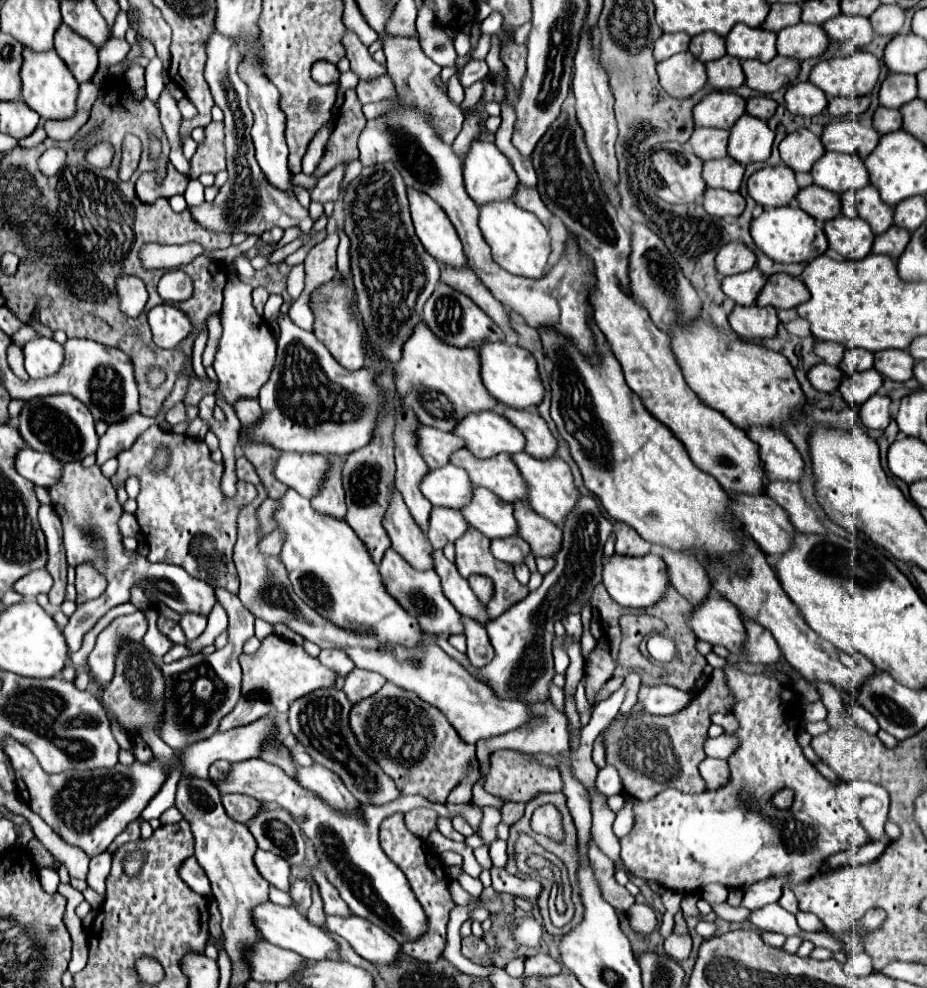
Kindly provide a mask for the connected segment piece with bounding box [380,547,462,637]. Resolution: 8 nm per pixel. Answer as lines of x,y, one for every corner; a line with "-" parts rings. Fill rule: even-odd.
390,547
384,553
384,559
380,563
380,575
382,575
382,583
384,583
386,591
400,603
400,607
404,607
406,613
410,613
418,621
418,625
420,625
420,629
424,633
444,635
444,637
448,637
452,633
462,633
460,613
444,597
442,587
440,587
440,577
436,575
434,569
430,569
430,571
418,571
418,569
410,567
408,561
404,561

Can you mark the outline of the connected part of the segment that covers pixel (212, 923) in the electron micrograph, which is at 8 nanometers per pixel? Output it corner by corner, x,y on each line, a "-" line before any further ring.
213,900
209,905
209,914
210,914
210,920
209,920
209,932
213,936
213,943
216,946
217,949
219,949
219,937
220,934
222,934
221,930
221,914
218,909
218,904
215,900

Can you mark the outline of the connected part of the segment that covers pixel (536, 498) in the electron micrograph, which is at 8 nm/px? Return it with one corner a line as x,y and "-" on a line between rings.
524,451
514,453
514,455
512,455
512,461
516,463
516,467
518,467
522,479
526,481
528,503
532,505
532,509
560,527
560,523
564,521
564,515
566,515
568,511
572,511
572,507
576,505
576,499
578,499
578,495
580,495
580,493
576,491
576,487
574,487
570,467
568,467
560,457
536,459
536,457
532,457
532,455
524,453

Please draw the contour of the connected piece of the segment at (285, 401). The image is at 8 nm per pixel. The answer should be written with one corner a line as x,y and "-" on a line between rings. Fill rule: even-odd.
288,315
280,319
280,331
282,333
278,337
278,353
272,375
268,383
260,389
262,417
254,425
242,427
240,441
266,443
278,451
312,451
340,457
364,447
364,443
372,439
372,427
376,425
376,415
384,405
378,387
372,383
374,371
368,369
348,371
340,367
340,363
336,363
326,345
318,341
314,333
296,327

